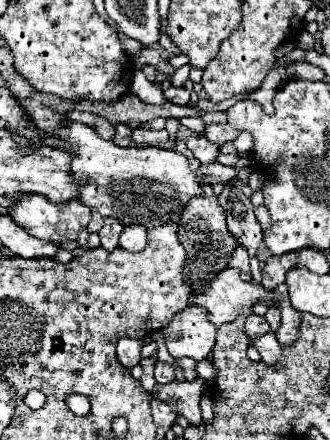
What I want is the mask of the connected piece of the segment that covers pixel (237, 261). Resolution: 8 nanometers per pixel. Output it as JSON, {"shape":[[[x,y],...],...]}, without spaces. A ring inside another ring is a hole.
{"shape":[[[238,247],[232,257],[230,257],[230,265],[240,269],[240,277],[244,281],[252,281],[252,275],[250,275],[250,259],[248,259],[248,253],[244,247]]]}

